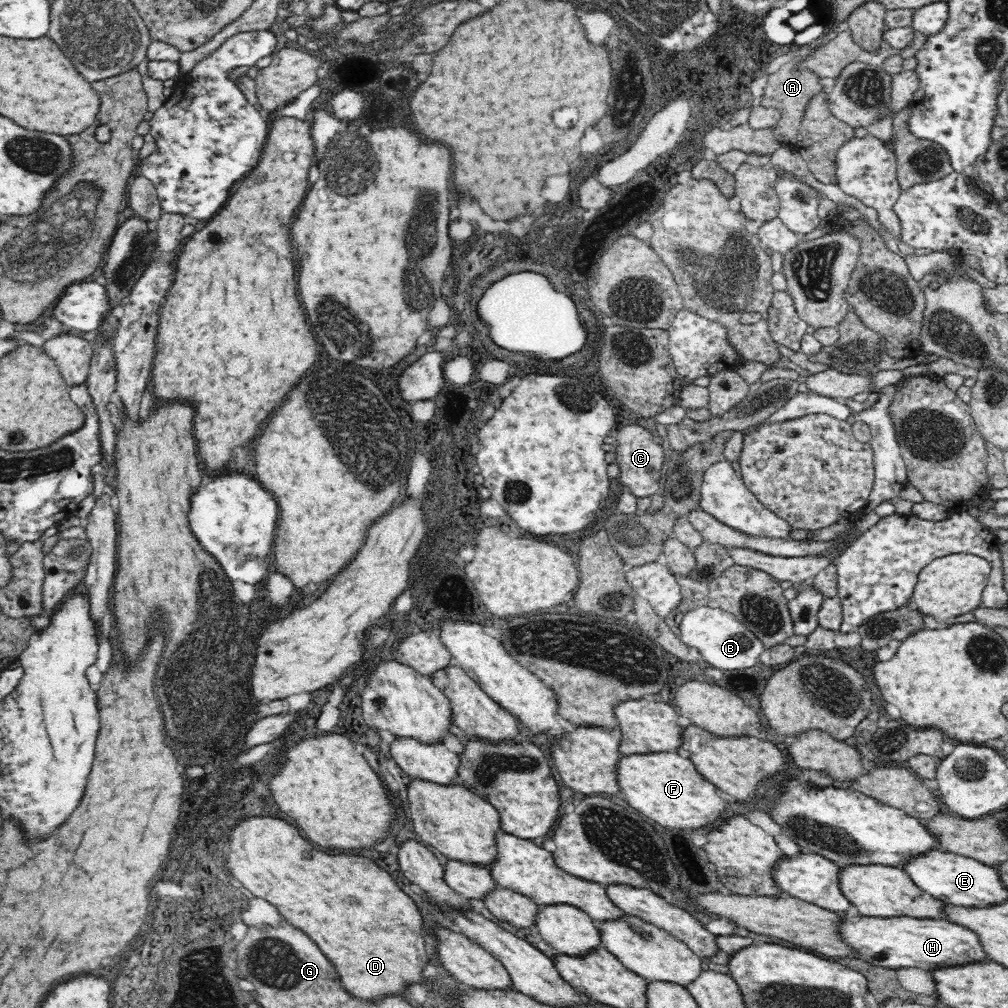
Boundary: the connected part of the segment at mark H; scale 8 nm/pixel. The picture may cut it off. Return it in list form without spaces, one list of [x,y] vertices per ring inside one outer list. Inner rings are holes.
[[[855,912],[849,913],[844,914],[844,937],[861,953],[859,959],[868,964],[895,970],[920,968],[926,971],[942,971],[944,968],[968,967],[987,963],[988,960],[993,961],[978,933],[949,920],[872,919]]]

